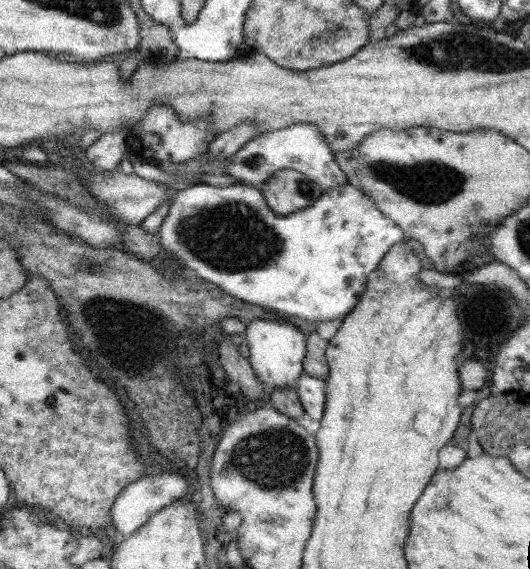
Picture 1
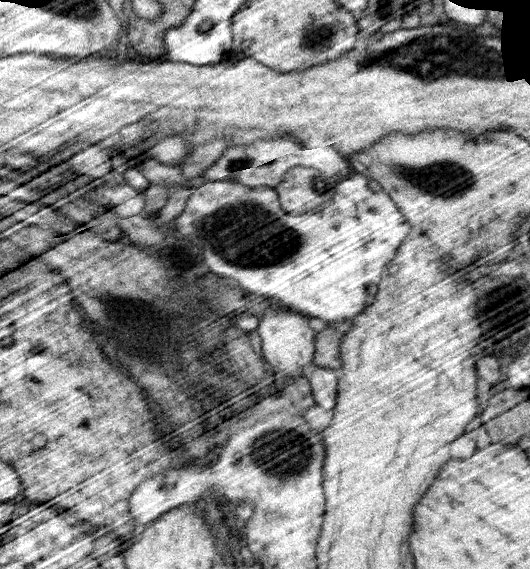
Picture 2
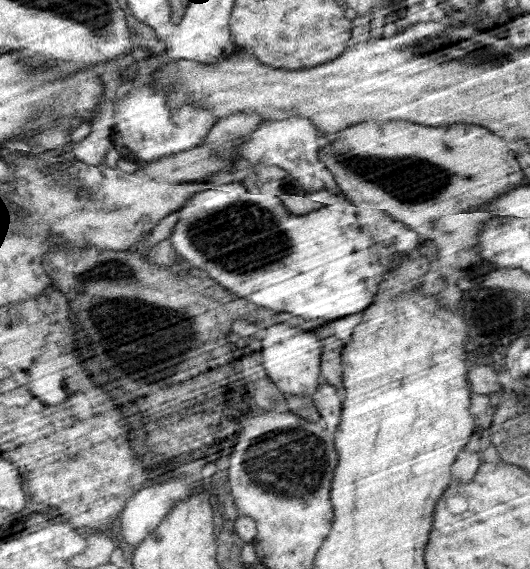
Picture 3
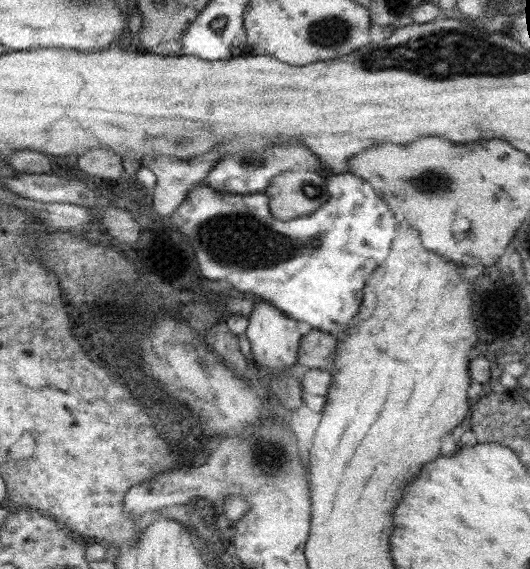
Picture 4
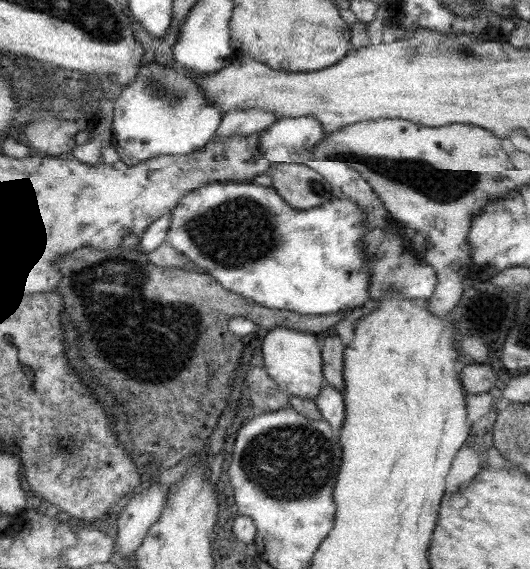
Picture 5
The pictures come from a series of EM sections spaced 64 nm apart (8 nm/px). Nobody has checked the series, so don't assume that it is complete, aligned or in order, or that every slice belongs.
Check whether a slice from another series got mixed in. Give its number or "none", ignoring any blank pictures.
none

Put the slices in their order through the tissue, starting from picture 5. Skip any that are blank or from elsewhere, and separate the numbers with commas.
5, 3, 1, 2, 4

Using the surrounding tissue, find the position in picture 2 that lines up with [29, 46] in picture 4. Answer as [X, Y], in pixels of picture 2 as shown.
[17, 50]

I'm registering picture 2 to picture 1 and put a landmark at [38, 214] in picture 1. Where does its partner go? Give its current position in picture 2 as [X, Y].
[26, 218]

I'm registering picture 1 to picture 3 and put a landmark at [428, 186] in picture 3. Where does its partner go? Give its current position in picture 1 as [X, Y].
[443, 188]

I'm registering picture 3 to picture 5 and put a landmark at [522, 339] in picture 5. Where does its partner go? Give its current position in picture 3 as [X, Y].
[522, 342]

